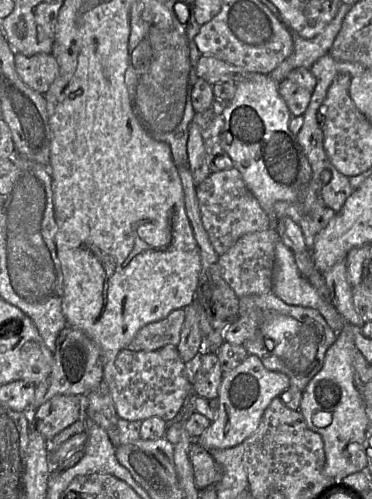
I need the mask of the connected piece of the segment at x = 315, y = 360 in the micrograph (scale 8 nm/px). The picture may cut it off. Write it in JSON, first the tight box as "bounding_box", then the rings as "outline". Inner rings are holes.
{"bounding_box":[238,292,337,391],"outline":[[[273,292],[240,297],[238,312],[239,316],[256,313],[256,332],[243,344],[247,353],[256,355],[266,369],[285,374],[289,378],[290,386],[300,391],[303,391],[320,371],[326,351],[337,338],[337,333],[318,310],[286,304]]]}

